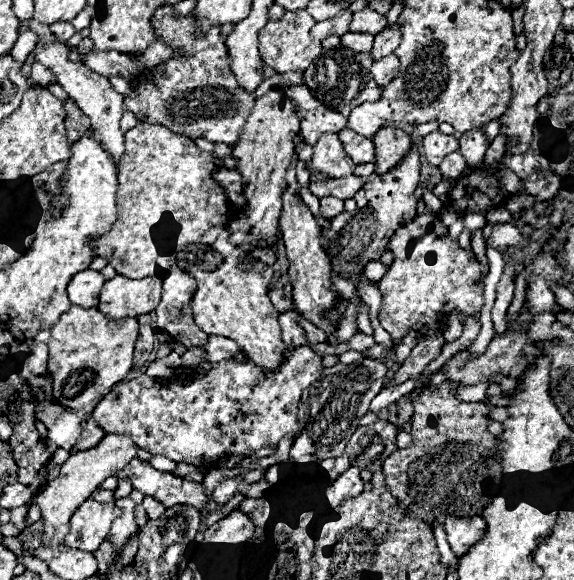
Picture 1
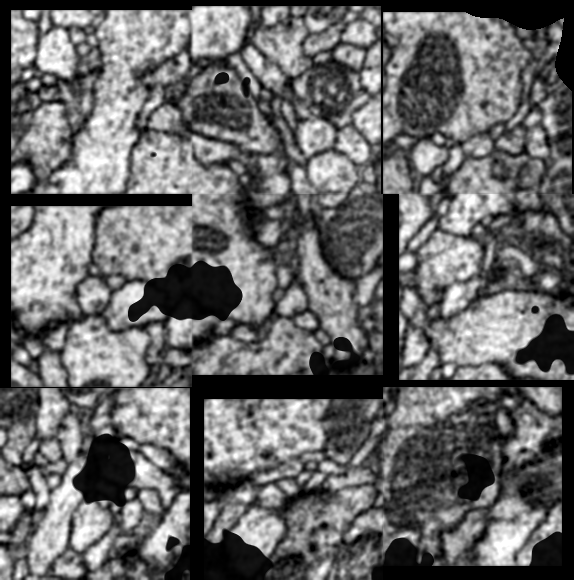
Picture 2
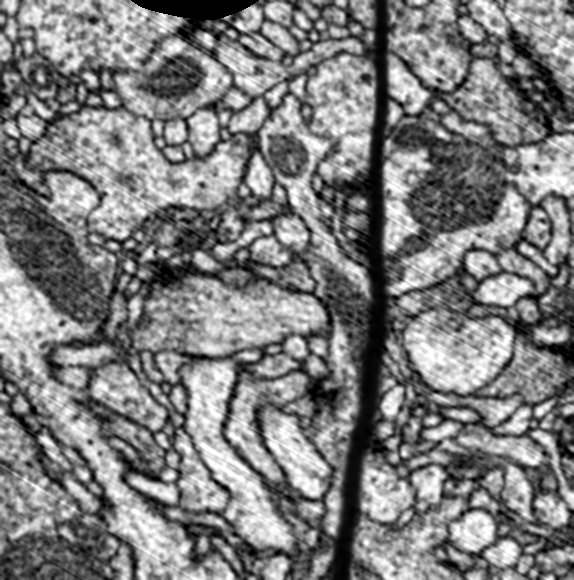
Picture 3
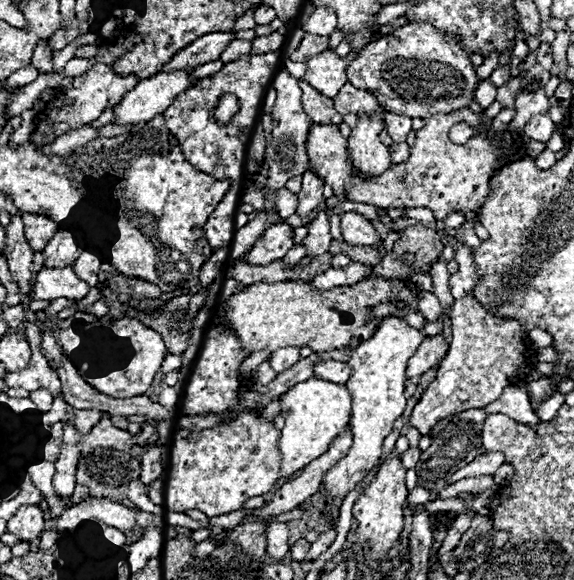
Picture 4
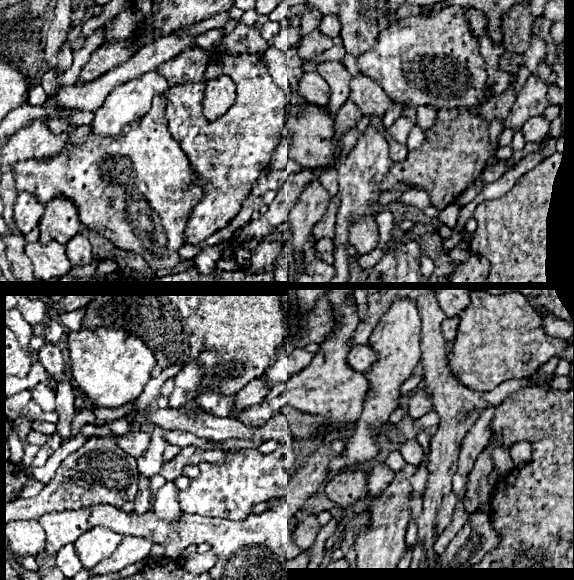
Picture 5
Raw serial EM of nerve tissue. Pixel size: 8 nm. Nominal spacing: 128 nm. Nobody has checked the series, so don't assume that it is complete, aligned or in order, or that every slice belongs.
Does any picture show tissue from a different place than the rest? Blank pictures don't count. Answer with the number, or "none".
none

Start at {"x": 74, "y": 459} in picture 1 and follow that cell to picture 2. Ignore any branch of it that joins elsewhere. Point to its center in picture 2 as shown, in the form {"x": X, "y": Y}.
{"x": 51, "y": 541}

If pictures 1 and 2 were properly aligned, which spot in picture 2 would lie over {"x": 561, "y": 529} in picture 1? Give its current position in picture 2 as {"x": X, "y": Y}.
{"x": 549, "y": 514}

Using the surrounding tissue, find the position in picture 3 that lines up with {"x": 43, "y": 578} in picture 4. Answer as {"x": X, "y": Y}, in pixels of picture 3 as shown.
{"x": 530, "y": 575}

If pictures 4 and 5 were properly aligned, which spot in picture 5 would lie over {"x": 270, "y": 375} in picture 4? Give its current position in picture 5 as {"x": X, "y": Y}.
{"x": 286, "y": 383}

